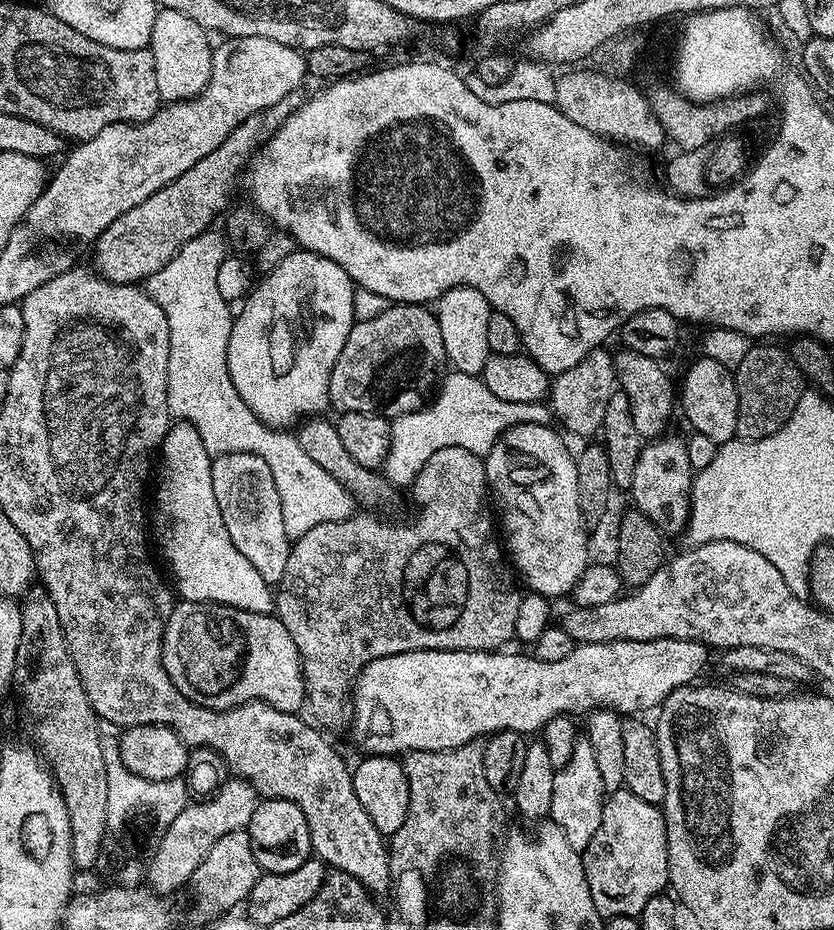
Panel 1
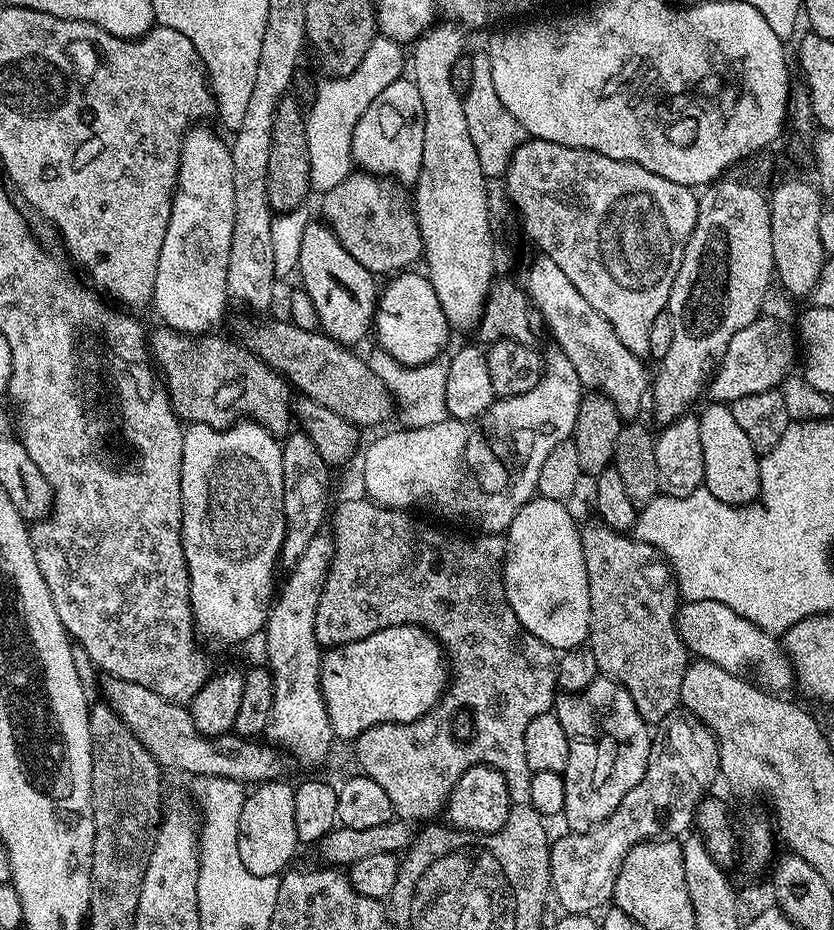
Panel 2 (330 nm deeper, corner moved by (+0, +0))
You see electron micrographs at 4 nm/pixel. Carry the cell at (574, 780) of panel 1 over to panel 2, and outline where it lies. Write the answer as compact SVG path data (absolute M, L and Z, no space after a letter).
M599 675L586 691L577 694L564 694L555 701L555 716L562 722L562 730L569 740L569 760L562 773L566 786L566 806L564 807L563 819L568 819L568 828L574 832L584 832L600 824L642 782L646 774L648 759L652 753L654 736L648 733L649 721L641 716L636 709L634 698L630 694L627 685L613 679L611 676Z

